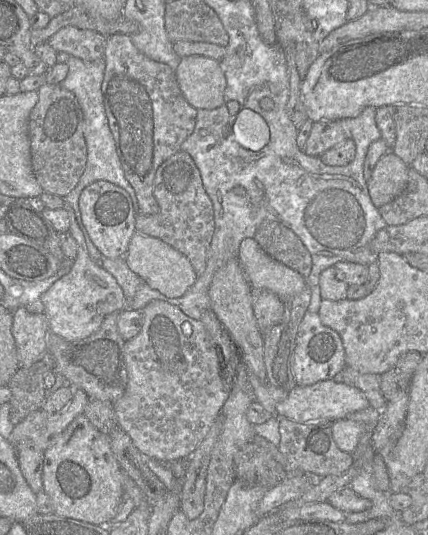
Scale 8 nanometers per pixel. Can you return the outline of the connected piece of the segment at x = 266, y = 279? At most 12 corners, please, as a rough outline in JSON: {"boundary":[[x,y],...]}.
{"boundary":[[254,238],[238,260],[255,290],[284,301],[306,288],[302,275]]}

